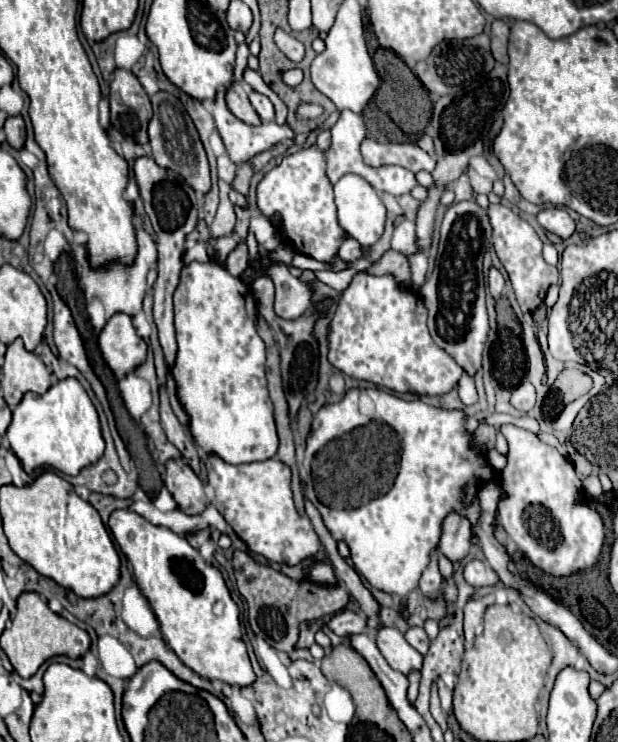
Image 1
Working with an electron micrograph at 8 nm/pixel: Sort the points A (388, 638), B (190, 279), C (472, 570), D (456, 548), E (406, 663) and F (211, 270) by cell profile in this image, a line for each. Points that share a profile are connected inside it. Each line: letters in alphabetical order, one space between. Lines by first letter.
A E
B F
C
D

